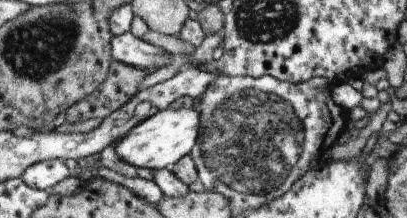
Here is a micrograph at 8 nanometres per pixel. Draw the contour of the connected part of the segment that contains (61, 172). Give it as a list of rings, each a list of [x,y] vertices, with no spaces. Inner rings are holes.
[[[51,159],[28,166],[20,177],[27,186],[45,191],[68,176],[70,172],[64,159]]]

